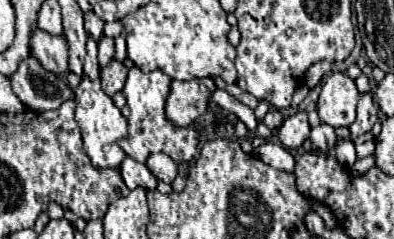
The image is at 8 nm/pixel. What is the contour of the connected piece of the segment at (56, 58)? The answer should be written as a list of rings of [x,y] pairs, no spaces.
[[[36,28],[32,34],[34,58],[52,74],[68,74],[68,44],[60,36],[48,36],[48,32]]]

